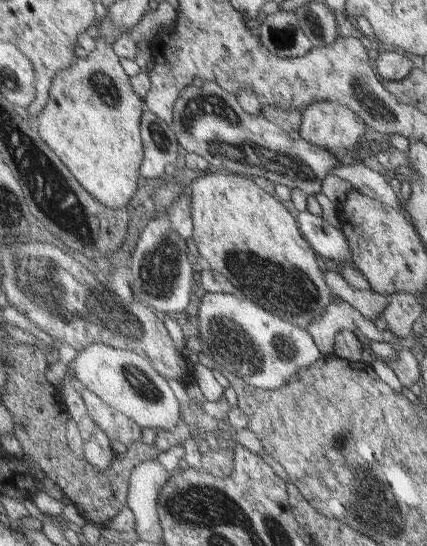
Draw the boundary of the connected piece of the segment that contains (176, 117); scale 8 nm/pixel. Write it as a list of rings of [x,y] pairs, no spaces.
[[[209,81],[203,82],[202,86],[199,87],[192,84],[187,85],[185,88],[183,88],[183,90],[181,90],[181,92],[178,94],[177,100],[172,106],[172,119],[169,127],[174,132],[179,147],[182,147],[185,153],[199,154],[199,156],[201,156],[201,158],[207,162],[210,169],[217,168],[217,170],[223,170],[225,172],[235,173],[236,175],[249,178],[253,178],[254,176],[263,176],[263,178],[267,178],[267,180],[270,180],[273,184],[283,184],[283,186],[287,186],[287,188],[291,190],[298,188],[306,195],[314,195],[315,193],[320,192],[321,180],[327,178],[329,175],[328,172],[331,172],[335,166],[340,165],[338,158],[330,150],[309,144],[303,139],[294,140],[293,138],[290,138],[289,135],[287,135],[287,133],[284,132],[280,127],[268,122],[260,114],[250,115],[245,113],[241,107],[239,107],[239,104],[237,103],[237,100],[233,94],[223,90],[218,84],[211,83]]]

